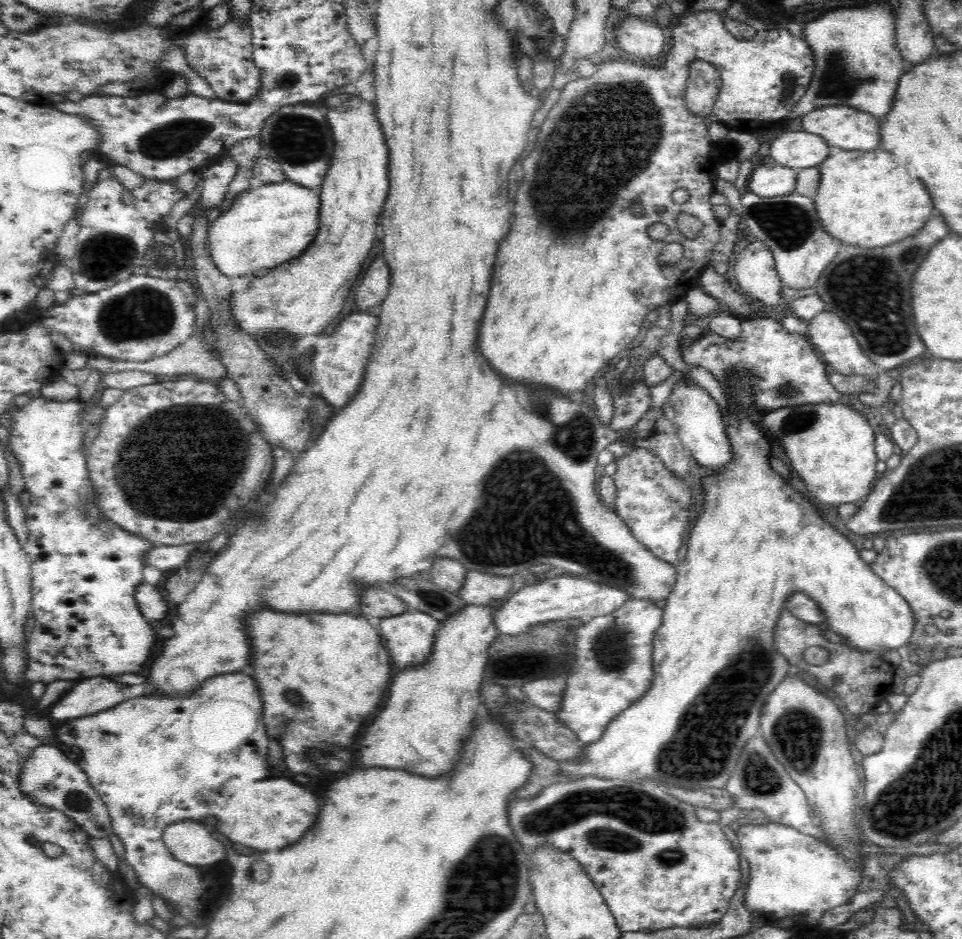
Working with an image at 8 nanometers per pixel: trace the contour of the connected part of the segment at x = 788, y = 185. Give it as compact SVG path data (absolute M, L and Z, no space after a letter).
M776 163L774 166L760 166L753 169L748 178L750 190L764 198L795 192L797 171Z

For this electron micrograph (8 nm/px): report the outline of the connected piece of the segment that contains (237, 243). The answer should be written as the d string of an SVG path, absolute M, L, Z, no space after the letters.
M290 180L250 188L233 200L228 211L214 213L208 233L210 256L226 276L252 276L292 260L312 244L318 232L320 197L315 189Z

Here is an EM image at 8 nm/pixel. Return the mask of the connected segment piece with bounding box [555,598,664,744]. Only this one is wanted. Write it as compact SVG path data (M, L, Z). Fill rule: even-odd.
M628 599L627 602L624 602L620 608L616 608L616 610L609 612L605 615L597 616L596 618L590 619L587 622L584 622L582 626L574 629L574 639L575 639L575 647L572 650L572 654L574 654L574 658L576 658L576 662L572 664L570 670L572 670L572 674L570 674L570 678L568 678L568 686L566 686L566 690L564 690L563 698L562 698L562 706L560 706L560 710L556 712L556 716L562 723L564 723L570 730L573 730L576 735L578 735L578 739L580 741L590 744L590 742L596 742L596 740L600 740L602 736L604 736L604 730L606 727L616 716L622 714L632 702L636 702L636 700L640 700L648 690L650 690L650 686L652 686L652 680L654 680L654 671L652 671L652 648L654 634L656 634L656 630L660 628L662 625L664 609L659 608L654 601L650 599Z

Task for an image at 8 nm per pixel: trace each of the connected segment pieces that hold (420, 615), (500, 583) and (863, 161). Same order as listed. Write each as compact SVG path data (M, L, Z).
M414 609L404 611L396 616L381 618L379 632L386 648L390 650L389 656L392 657L398 668L404 669L406 667L413 667L414 665L421 665L431 655L432 645L435 642L435 634L440 625L441 623L427 612Z
M465 572L465 579L458 592L466 604L489 605L492 600L504 598L512 588L512 580L484 572Z
M841 149L818 167L820 184L813 198L816 213L822 228L846 244L874 248L898 242L906 238L906 234L924 228L934 212L932 198L924 184L920 180L904 182L896 168L890 168L890 164L886 166L884 152Z

